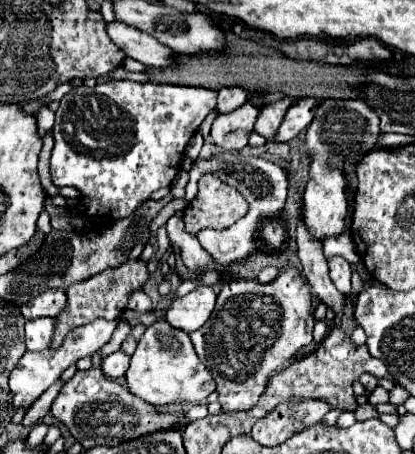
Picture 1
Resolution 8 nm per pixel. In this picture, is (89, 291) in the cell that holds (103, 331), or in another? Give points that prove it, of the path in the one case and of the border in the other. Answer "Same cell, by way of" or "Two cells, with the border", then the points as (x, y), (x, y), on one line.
Two cells, with the border (51, 348), (59, 348), (63, 344), (65, 337), (73, 329), (81, 327), (81, 325), (86, 325), (98, 318), (118, 319)

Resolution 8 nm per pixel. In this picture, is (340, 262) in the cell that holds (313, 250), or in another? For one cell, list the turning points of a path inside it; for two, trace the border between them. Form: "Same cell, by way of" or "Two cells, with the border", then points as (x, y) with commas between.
Two cells, with the border (328, 258), (328, 270), (331, 281), (333, 281), (335, 287), (348, 298)

